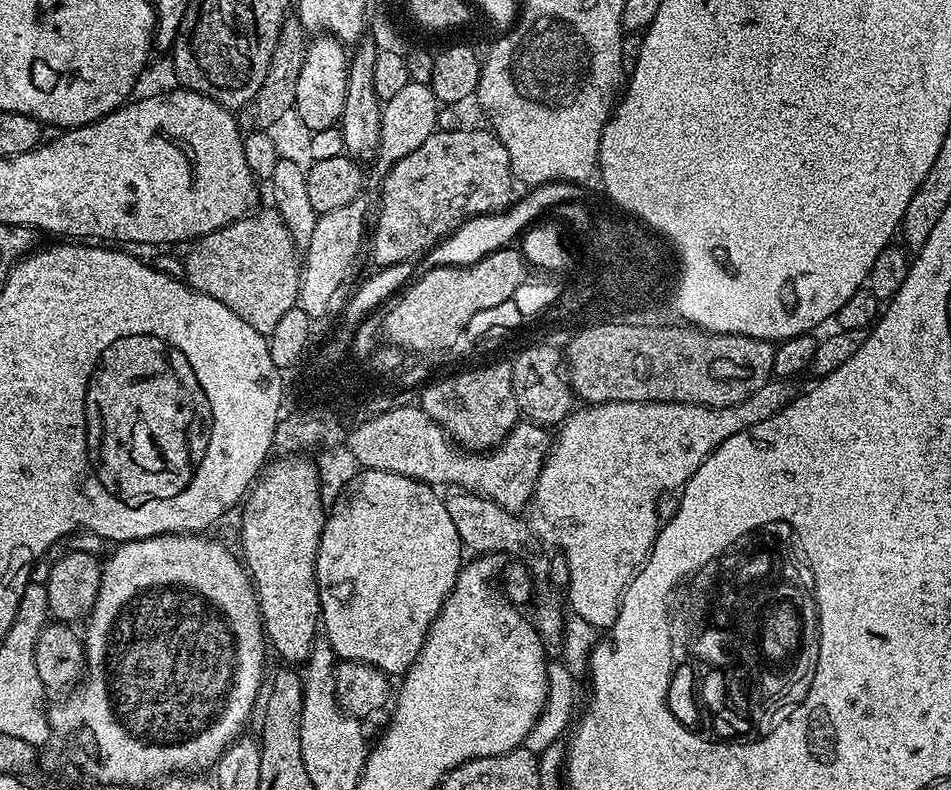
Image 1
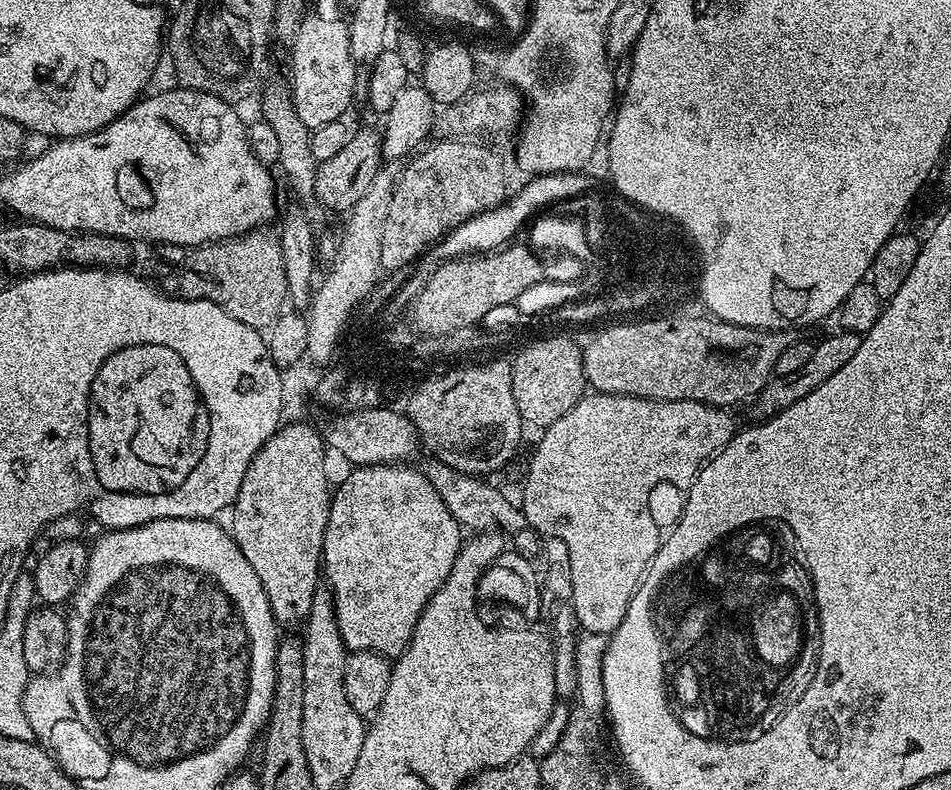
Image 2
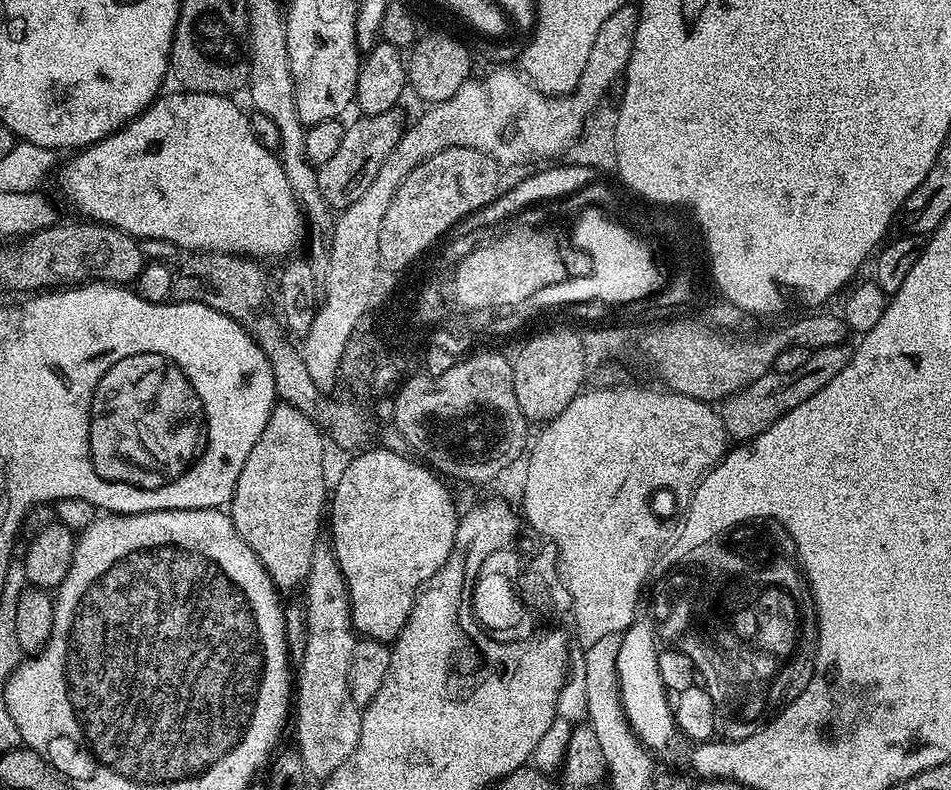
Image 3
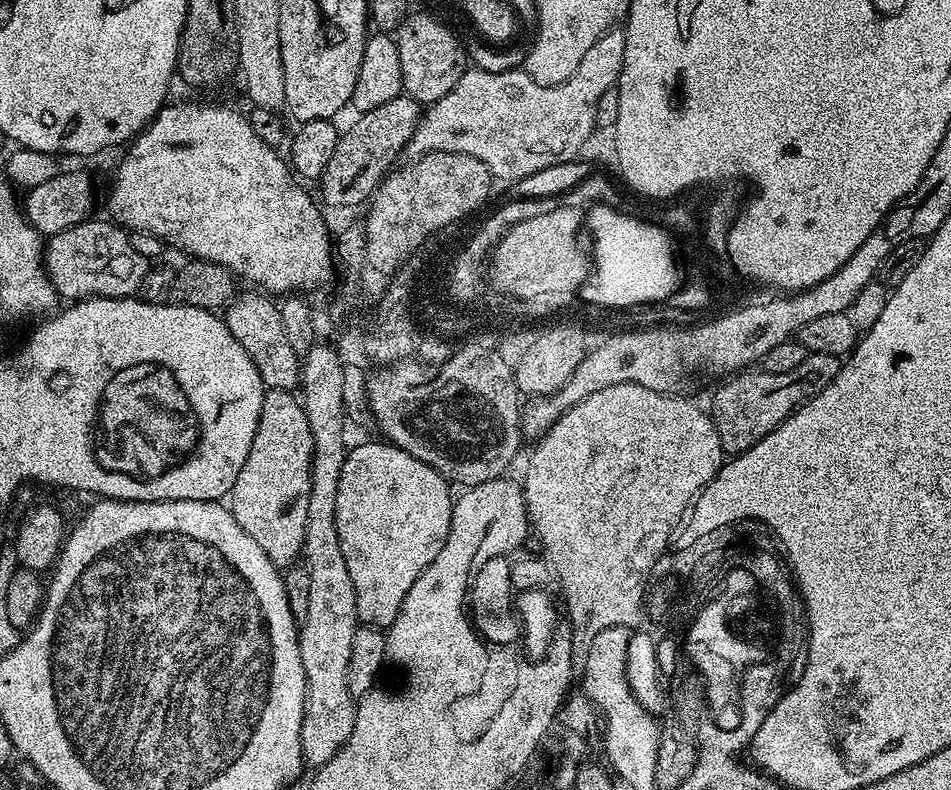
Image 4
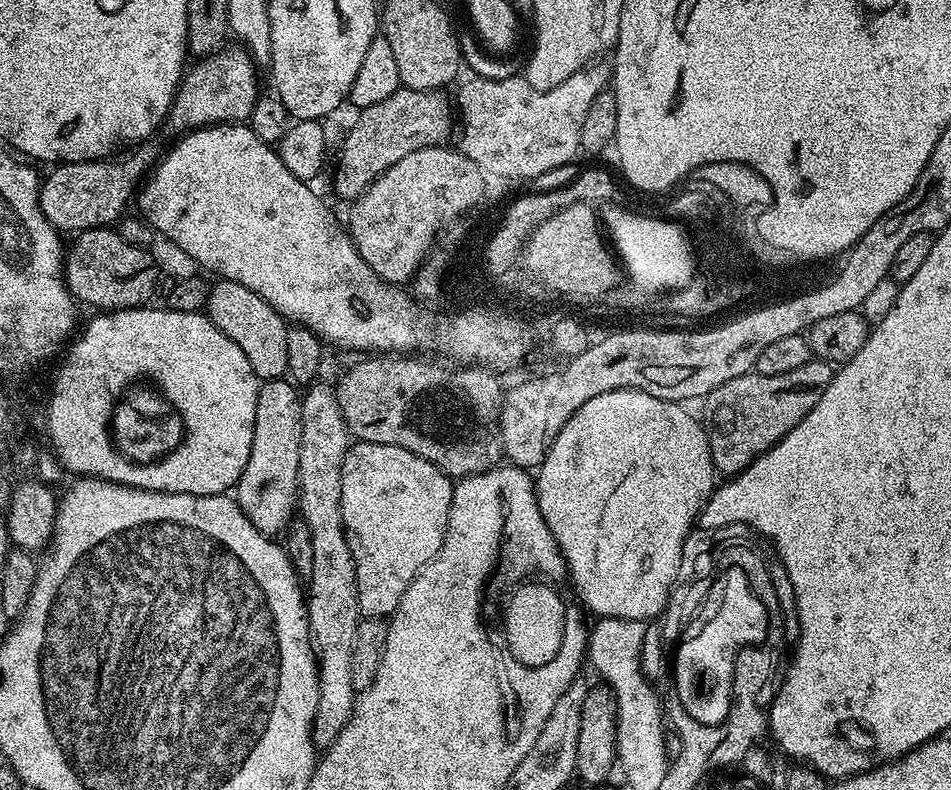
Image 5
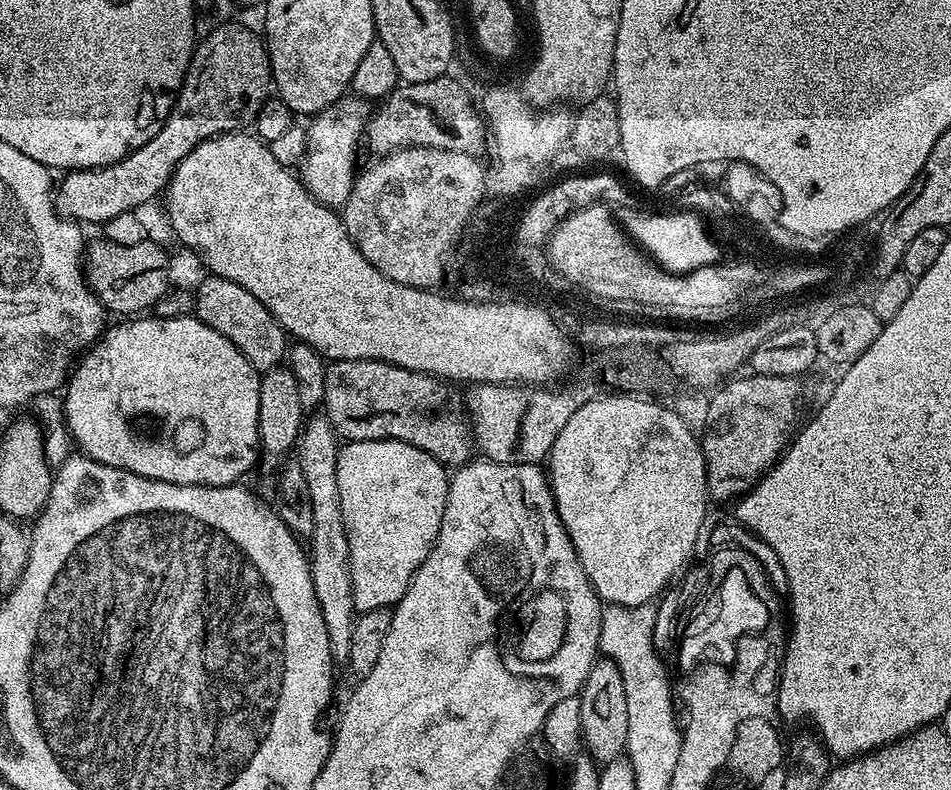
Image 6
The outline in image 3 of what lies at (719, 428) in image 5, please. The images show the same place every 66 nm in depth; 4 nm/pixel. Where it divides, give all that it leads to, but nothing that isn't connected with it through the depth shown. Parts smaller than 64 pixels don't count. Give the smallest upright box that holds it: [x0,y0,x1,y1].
[720,342,853,442]

